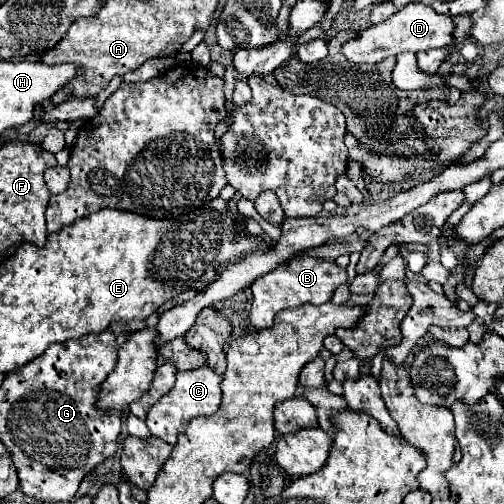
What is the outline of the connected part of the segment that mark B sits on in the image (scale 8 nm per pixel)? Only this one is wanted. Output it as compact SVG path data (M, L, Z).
M292 258L286 264L280 264L278 268L270 270L268 274L256 278L250 286L252 290L252 308L250 308L250 324L256 330L270 328L274 322L274 316L280 310L286 308L298 308L302 304L324 304L330 300L332 292L346 282L346 270L338 268L330 260L320 260L320 258Z

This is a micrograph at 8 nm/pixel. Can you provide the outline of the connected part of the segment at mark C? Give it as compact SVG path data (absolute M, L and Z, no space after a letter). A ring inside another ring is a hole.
M200 366L196 370L176 372L174 388L166 396L162 396L158 400L158 404L154 404L154 408L150 408L150 412L148 412L146 426L150 428L150 434L162 438L164 442L176 444L176 434L186 428L190 418L210 416L210 414L214 414L218 410L218 406L222 402L220 400L222 398L220 382L222 382L222 376L214 374L214 370L208 368L208 366Z

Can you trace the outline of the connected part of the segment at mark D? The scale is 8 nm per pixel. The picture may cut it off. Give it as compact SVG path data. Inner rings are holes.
M408 4L396 14L392 14L388 20L384 20L382 24L360 30L356 38L342 44L342 54L346 56L346 60L354 64L378 64L402 52L418 54L418 52L432 50L432 48L444 48L452 44L452 30L454 30L454 24L450 16L438 14L426 4Z

